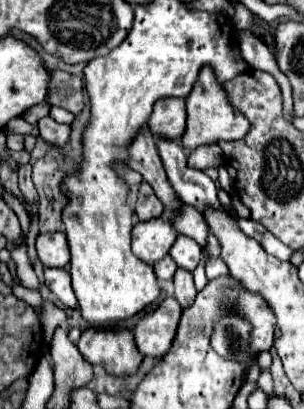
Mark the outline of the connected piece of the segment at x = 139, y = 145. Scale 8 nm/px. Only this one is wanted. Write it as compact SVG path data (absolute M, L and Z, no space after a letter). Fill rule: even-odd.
M145 124L133 138L133 142L129 142L127 146L127 166L137 170L145 182L149 182L157 194L157 198L163 202L165 210L173 210L179 208L179 200L177 194L171 190L169 180L165 178L165 170L161 166L161 158L157 154L155 142L153 142L153 134L149 134L149 126Z

